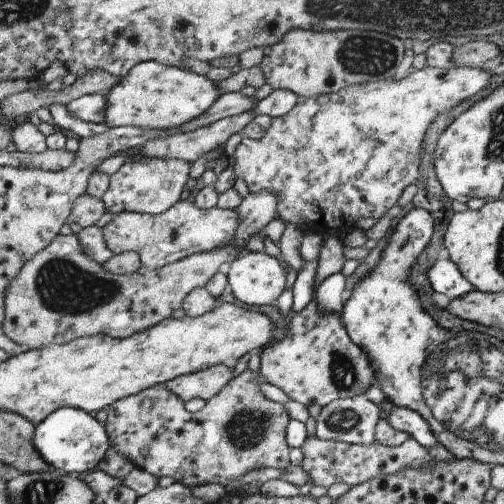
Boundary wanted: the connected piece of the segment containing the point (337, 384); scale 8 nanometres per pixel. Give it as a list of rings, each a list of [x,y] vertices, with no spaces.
[[[313,296],[306,310],[293,314],[284,339],[274,340],[259,353],[260,372],[266,382],[308,406],[309,416],[316,420],[333,401],[365,394],[376,385],[370,358],[350,338],[340,319],[338,313],[323,311]]]

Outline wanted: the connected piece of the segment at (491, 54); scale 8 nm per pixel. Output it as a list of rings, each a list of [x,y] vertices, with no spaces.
[[[476,40],[463,46],[455,46],[452,52],[453,67],[481,68],[488,60],[498,57],[499,47],[488,40]]]

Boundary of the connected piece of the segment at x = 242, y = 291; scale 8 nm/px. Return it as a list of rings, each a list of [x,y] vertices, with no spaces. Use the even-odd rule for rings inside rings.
[[[264,251],[240,256],[228,276],[235,298],[248,306],[277,305],[287,292],[288,274],[282,262]]]

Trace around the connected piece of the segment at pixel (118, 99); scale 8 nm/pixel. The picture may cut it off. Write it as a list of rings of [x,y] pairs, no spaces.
[[[147,61],[136,66],[132,73],[121,80],[116,87],[107,94],[109,98],[109,108],[107,111],[107,123],[112,127],[141,127],[168,131],[169,129],[180,129],[190,125],[197,119],[202,119],[206,113],[220,101],[224,96],[219,84],[208,75],[197,74],[192,69],[182,70],[174,66],[169,66],[157,61]]]

